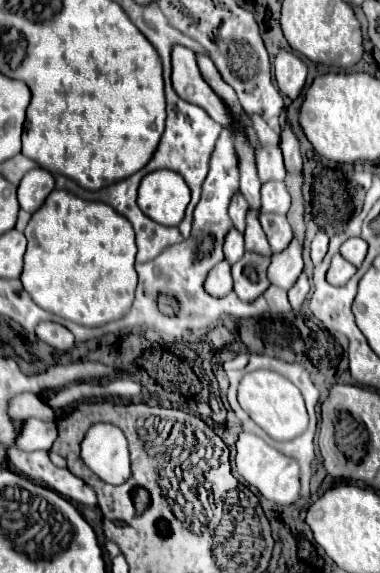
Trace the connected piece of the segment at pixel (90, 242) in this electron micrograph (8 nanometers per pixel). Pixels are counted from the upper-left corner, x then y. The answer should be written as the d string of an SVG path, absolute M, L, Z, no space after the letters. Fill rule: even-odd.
M54 190L40 210L32 214L24 236L28 238L28 248L19 280L40 308L80 326L104 326L108 322L120 320L130 310L136 288L134 228L110 206L82 200L64 190Z

